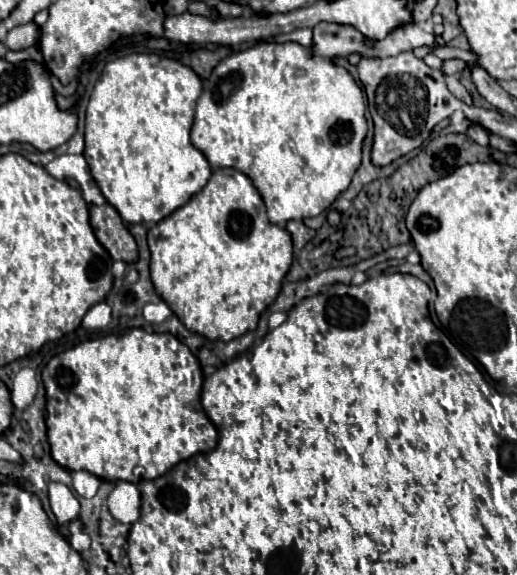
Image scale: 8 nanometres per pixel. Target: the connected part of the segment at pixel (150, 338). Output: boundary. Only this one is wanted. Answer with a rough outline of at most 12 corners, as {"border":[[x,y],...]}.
{"border":[[172,333],[84,341],[42,371],[50,453],[156,479],[218,445]]}

